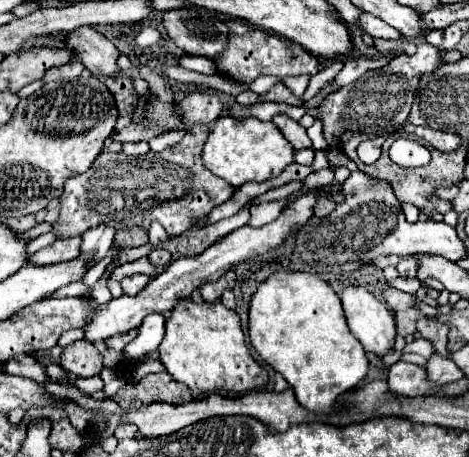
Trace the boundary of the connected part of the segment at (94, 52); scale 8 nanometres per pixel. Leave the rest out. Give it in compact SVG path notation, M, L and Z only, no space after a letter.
M80 27L68 33L68 47L76 51L84 67L96 77L110 77L118 73L120 51L92 27Z

